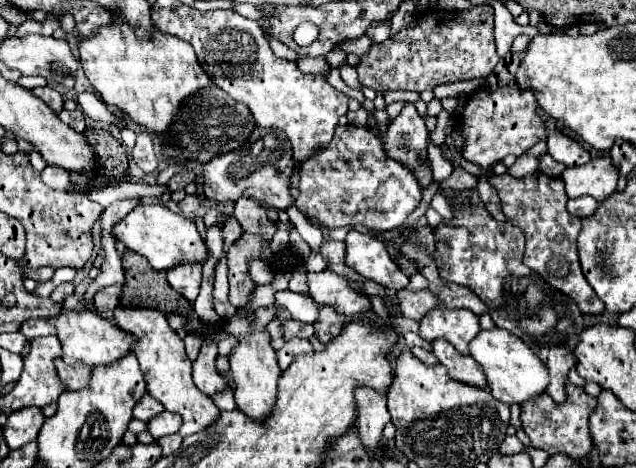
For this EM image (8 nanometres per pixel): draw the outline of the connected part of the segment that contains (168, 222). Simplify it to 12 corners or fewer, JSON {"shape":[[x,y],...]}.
{"shape":[[139,204],[115,240],[157,270],[203,262],[195,224],[161,204]]}

